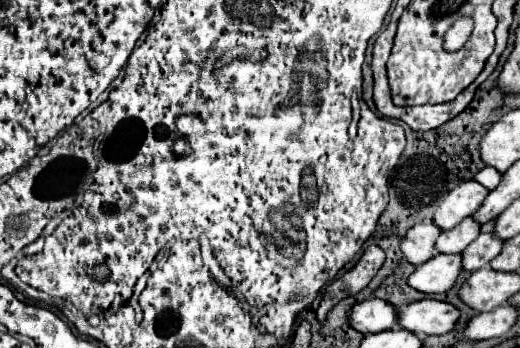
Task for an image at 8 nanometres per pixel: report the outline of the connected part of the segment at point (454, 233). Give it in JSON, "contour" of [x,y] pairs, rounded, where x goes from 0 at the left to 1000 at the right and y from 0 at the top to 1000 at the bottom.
{"contour":[[[908,626],[888,632],[877,655],[869,661],[854,661],[838,701],[835,718],[846,730],[885,730],[923,667],[923,644],[912,644]]]}

